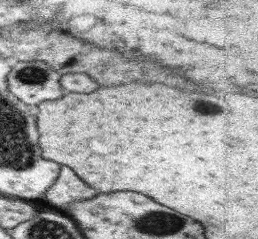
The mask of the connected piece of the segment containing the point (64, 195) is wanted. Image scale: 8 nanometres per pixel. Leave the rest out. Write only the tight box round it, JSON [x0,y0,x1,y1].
[43,167,96,213]

